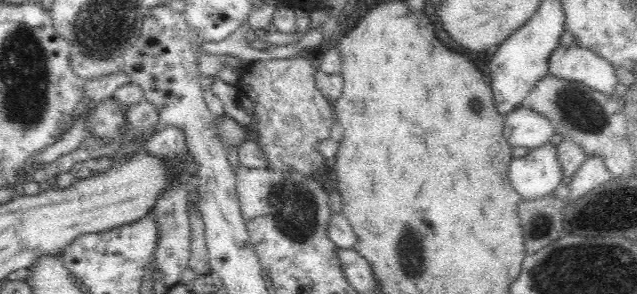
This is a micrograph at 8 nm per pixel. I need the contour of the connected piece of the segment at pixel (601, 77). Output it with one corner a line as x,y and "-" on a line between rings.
573,43
569,47
557,46
550,56
548,72
565,80
583,83
585,86
611,96
618,80
615,67
590,48

